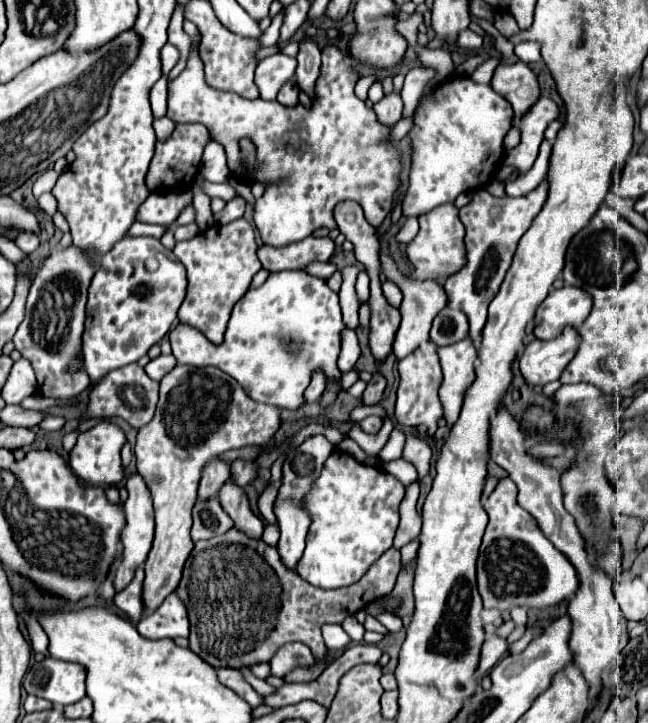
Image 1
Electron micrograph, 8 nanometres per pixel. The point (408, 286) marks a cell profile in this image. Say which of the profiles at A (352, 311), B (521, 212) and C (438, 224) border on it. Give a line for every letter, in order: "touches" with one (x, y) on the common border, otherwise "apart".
A: apart
B: touches (446, 293)
C: touches (426, 279)

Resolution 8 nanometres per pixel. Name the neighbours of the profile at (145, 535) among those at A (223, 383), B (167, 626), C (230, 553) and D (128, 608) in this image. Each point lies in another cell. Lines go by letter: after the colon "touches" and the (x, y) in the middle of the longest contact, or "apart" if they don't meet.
A: touches (153, 513)
B: apart
C: apart
D: touches (130, 581)

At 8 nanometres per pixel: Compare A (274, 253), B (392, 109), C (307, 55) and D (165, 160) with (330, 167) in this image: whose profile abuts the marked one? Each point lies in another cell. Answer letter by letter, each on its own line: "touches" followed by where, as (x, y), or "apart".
A: touches (287, 244)
B: touches (379, 120)
C: touches (319, 73)
D: touches (202, 124)

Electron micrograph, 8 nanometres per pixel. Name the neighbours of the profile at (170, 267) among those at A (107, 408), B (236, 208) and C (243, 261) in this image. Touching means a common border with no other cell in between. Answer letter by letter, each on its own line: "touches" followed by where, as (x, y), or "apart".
A: touches (114, 369)
B: apart
C: touches (186, 278)

